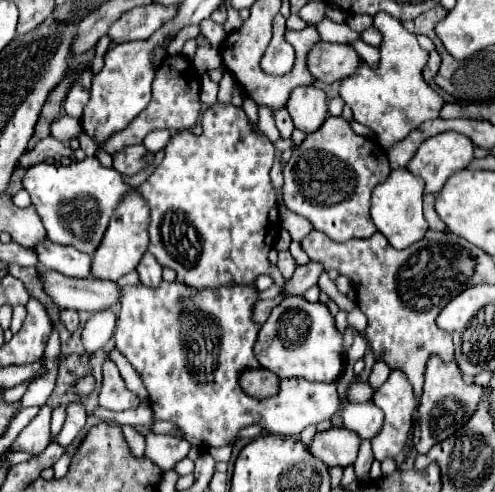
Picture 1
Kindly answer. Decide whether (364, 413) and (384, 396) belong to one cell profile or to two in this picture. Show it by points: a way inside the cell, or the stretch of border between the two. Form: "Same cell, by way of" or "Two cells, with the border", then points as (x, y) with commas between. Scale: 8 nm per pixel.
Two cells, with the border (371, 441), (380, 433), (380, 430), (383, 429), (385, 418), (383, 410), (381, 408), (378, 408), (378, 406), (376, 406), (372, 401)

